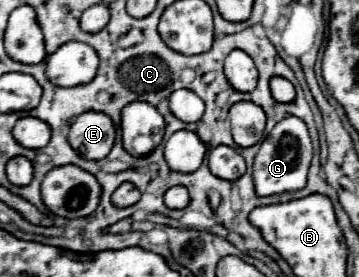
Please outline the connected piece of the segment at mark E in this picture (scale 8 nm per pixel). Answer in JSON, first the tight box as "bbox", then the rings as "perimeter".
{"bbox":[68,111,116,159],"perimeter":[[[86,111],[70,125],[68,141],[86,159],[104,159],[114,147],[116,127],[106,113]]]}

